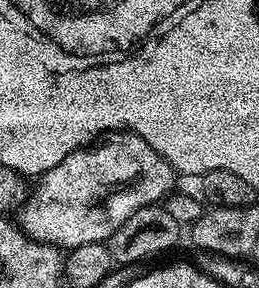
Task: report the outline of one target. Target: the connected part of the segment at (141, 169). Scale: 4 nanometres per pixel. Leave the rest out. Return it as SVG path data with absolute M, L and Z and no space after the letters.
M113 133L88 147L73 151L55 169L47 169L36 180L37 188L28 192L27 198L19 208L19 226L26 235L49 243L58 249L72 249L88 243L105 243L113 236L115 229L144 207L160 204L174 190L173 166L167 162L147 141L132 133Z

